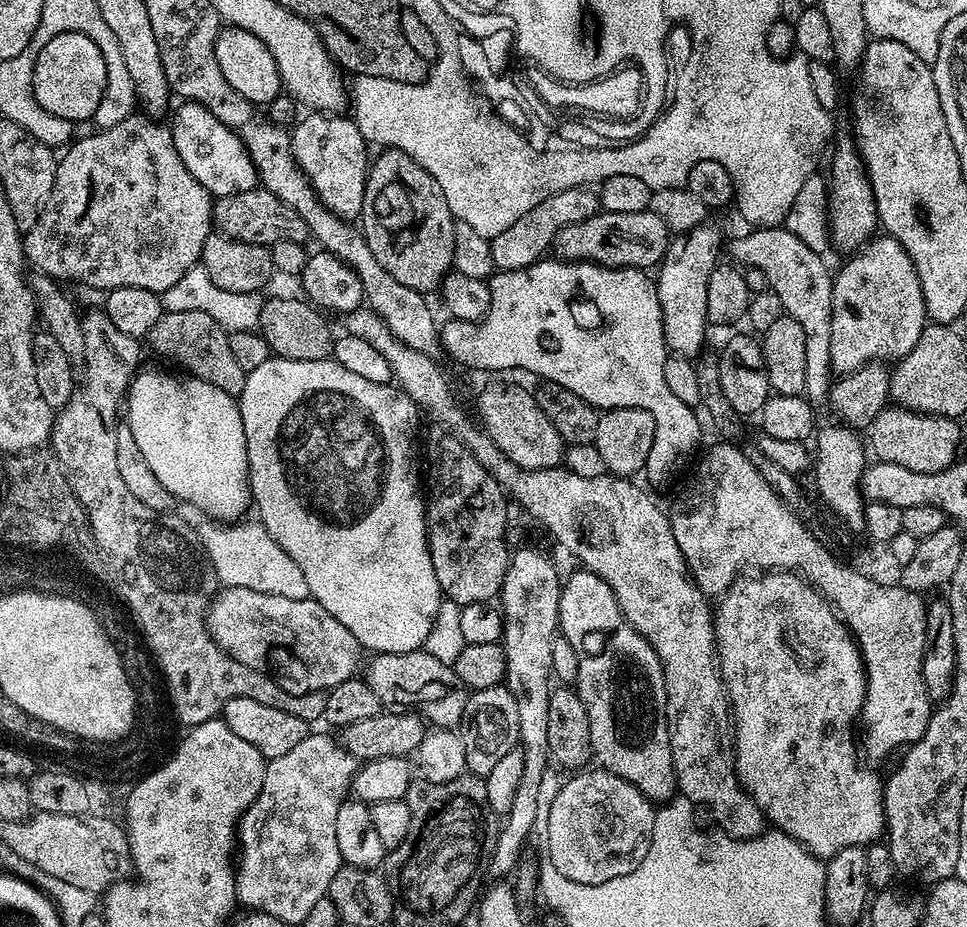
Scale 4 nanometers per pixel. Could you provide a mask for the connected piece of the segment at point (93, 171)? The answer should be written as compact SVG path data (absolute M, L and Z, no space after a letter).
M133 114L122 119L122 122L118 122L117 125L94 131L93 136L84 136L81 140L73 139L63 149L64 157L61 155L56 165L54 190L50 194L38 222L23 237L27 263L31 267L33 264L37 273L50 276L57 282L73 280L74 283L85 284L88 288L101 288L101 293L104 294L114 291L115 288L125 288L126 286L163 294L166 290L170 290L170 286L174 286L174 282L178 282L178 278L182 278L182 274L186 274L186 270L200 264L202 246L206 242L206 238L213 235L214 232L212 223L214 200L204 189L202 182L198 182L198 178L194 178L194 174L190 174L190 170L186 170L186 162L182 162L182 158L178 158L178 150L174 146L171 127L167 123L160 123L164 122L147 114Z

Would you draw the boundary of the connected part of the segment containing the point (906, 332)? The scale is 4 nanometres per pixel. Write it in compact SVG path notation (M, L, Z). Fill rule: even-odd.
M877 235L867 247L845 260L832 281L830 362L836 374L857 372L872 361L902 359L914 350L926 323L922 286L914 262L893 236Z

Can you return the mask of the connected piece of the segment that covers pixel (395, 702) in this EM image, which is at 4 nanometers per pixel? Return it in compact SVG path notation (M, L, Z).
M425 650L377 652L371 659L363 669L362 679L374 690L385 709L416 710L419 704L432 704L432 724L441 729L453 727L452 708L463 709L470 695L469 689L460 683L453 666L443 665Z

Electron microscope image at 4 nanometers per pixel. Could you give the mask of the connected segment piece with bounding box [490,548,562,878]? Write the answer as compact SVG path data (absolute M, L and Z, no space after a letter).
M520 548L511 553L508 569L506 570L506 574L504 575L504 581L502 582L502 586L500 587L500 595L498 597L499 607L502 609L504 613L504 635L502 637L502 645L505 652L505 660L506 660L506 668L505 668L505 676L503 683L510 690L510 694L514 694L514 703L518 706L518 730L520 731L520 742L518 745L519 751L524 754L524 762L522 764L522 782L518 782L518 791L514 794L514 806L510 806L510 810L503 817L504 825L500 828L500 833L497 836L494 836L494 843L492 844L492 858L490 861L490 872L493 877L496 878L504 878L509 874L507 872L515 873L517 871L518 865L521 863L522 857L520 857L520 851L524 848L524 843L528 840L528 835L532 832L532 827L536 824L536 815L541 815L542 812L542 804L540 808L540 795L544 792L544 775L548 772L548 764L550 765L550 757L548 755L548 751L550 750L550 738L546 731L546 726L548 725L548 715L550 711L550 694L553 690L554 677L552 674L552 644L558 638L558 629L560 626L560 590L562 587L562 576L559 576L556 573L556 564L551 560L550 557L547 556L546 553L543 552L540 548Z

